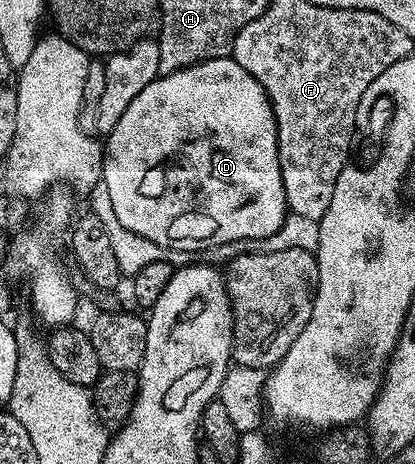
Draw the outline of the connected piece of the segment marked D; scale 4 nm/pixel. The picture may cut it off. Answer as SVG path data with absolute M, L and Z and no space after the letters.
M221 56L194 64L191 68L176 70L159 75L158 79L148 82L136 98L132 98L132 106L120 114L120 122L104 140L103 174L101 184L108 186L108 194L112 197L112 210L116 210L116 218L120 218L120 226L124 230L132 230L132 234L140 234L140 238L148 238L148 242L156 242L156 246L172 252L189 252L197 254L205 248L218 248L221 244L234 244L237 240L266 240L274 236L282 228L288 217L286 195L284 194L284 178L280 158L278 157L278 120L266 97L264 86L240 62L230 56Z

